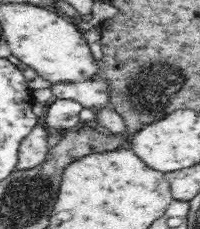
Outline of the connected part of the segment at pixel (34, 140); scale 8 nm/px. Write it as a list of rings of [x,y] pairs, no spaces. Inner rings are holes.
[[[34,102],[33,112],[37,115],[37,124],[33,130],[22,140],[20,149],[18,149],[18,165],[16,169],[28,169],[39,166],[48,155],[48,127],[39,117],[44,115],[44,104]]]

